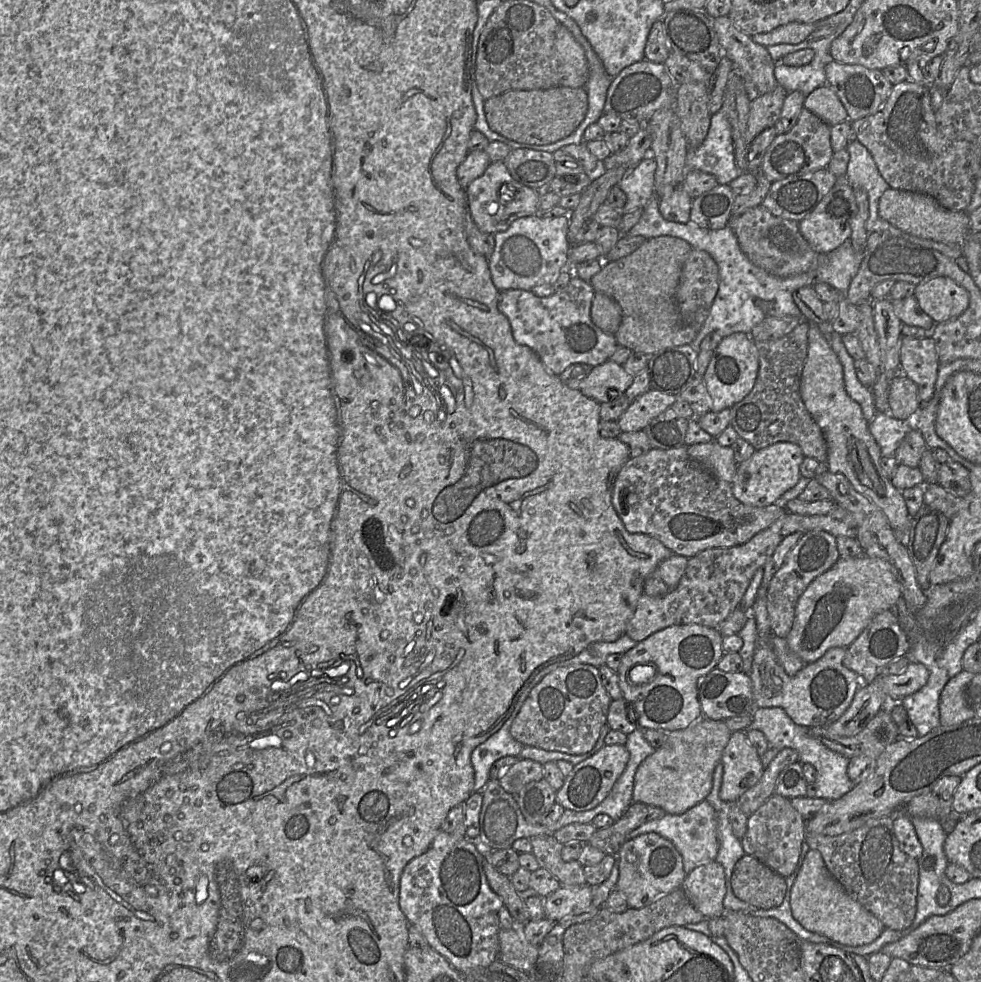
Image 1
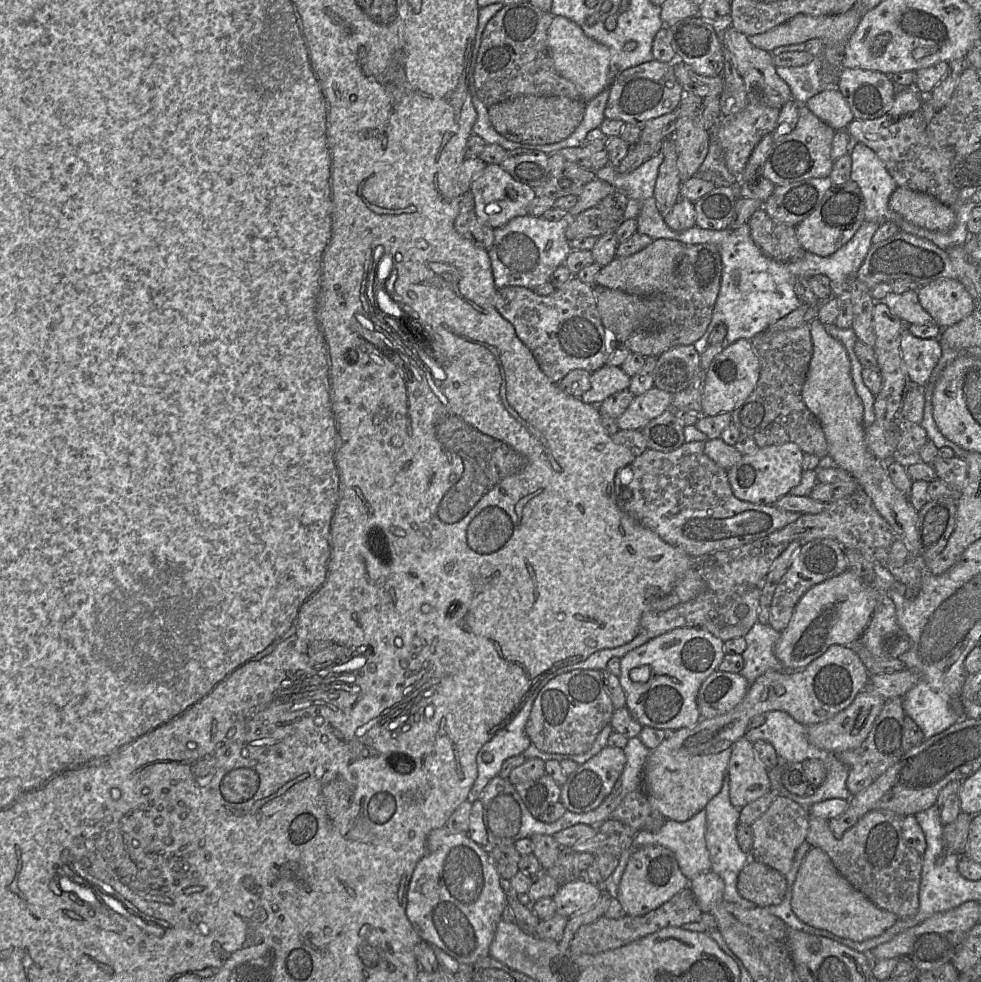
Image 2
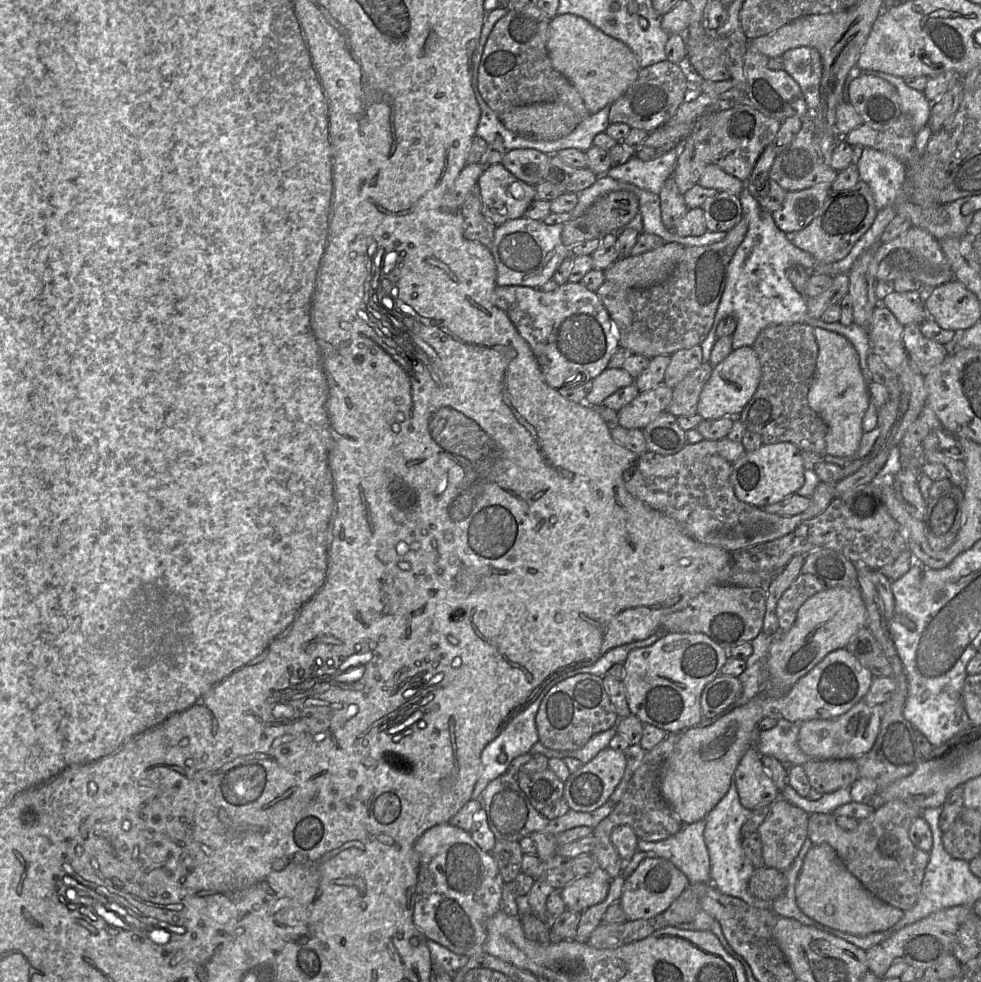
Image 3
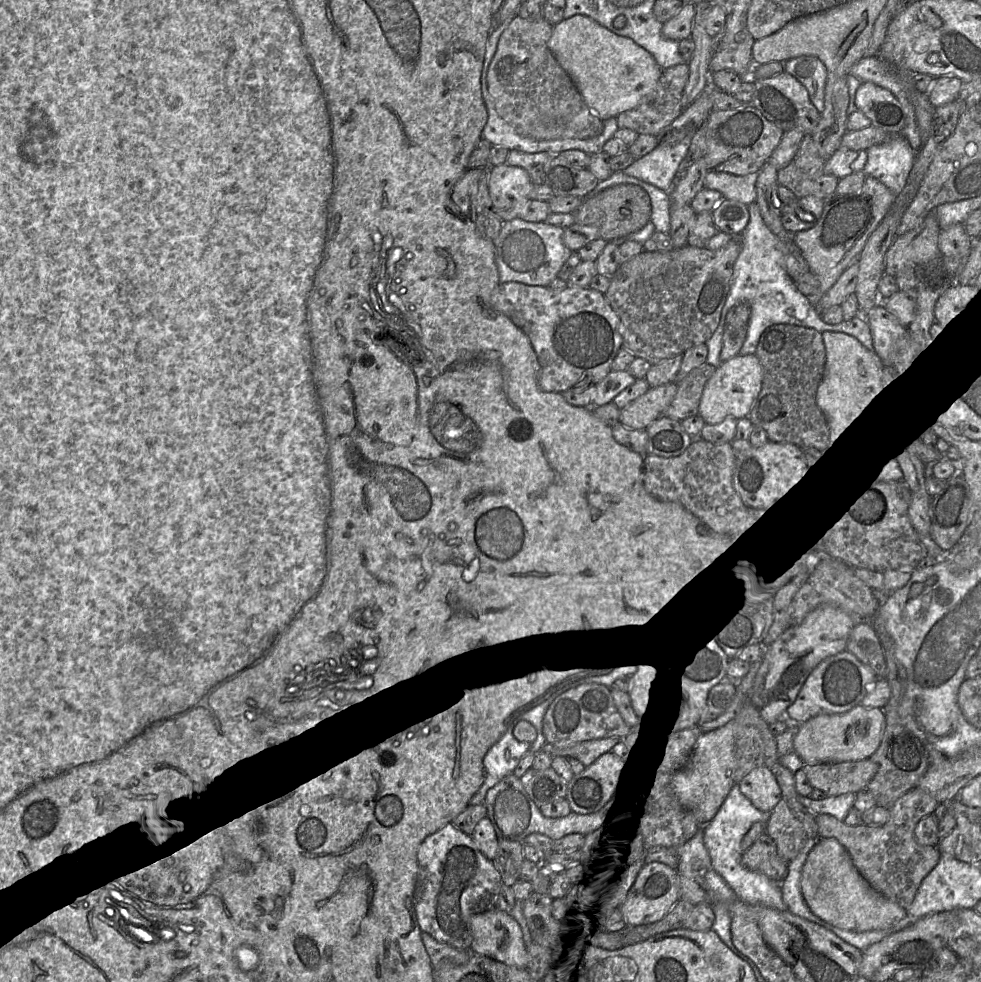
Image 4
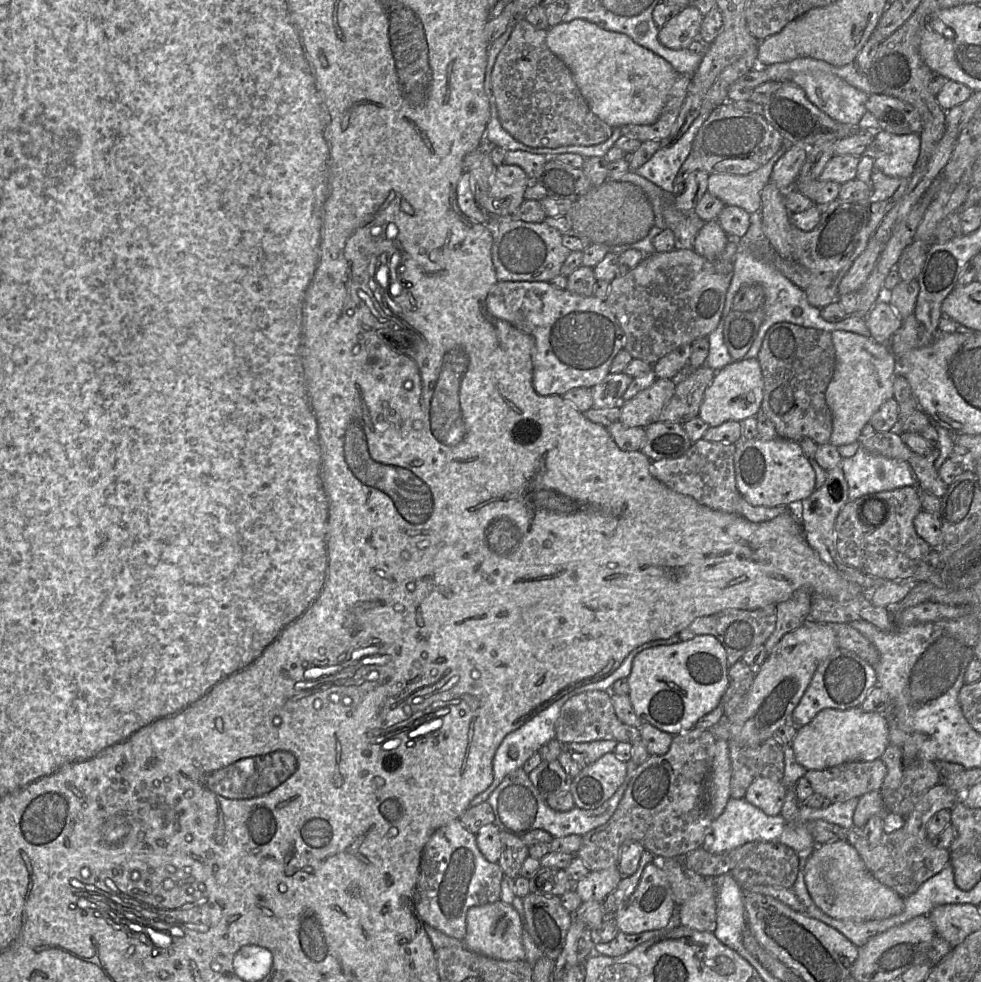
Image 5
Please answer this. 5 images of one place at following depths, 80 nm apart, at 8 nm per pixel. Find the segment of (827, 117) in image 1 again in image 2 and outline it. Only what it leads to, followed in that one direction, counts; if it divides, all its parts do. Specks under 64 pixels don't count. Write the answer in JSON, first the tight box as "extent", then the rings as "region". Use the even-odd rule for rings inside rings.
{"extent":[805,86,854,131],"region":[[[835,86],[825,87],[811,97],[805,106],[835,131],[847,129],[854,120],[850,106]]]}

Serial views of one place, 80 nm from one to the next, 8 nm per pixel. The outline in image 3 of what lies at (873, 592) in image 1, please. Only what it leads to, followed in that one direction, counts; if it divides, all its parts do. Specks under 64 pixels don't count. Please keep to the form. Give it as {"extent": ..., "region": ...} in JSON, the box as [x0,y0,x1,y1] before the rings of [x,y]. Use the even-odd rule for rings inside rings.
{"extent":[761,587,867,698],"region":[[[836,587],[818,592],[808,598],[797,612],[793,626],[776,639],[768,652],[768,678],[761,684],[761,694],[777,698],[787,694],[793,685],[806,675],[828,653],[845,648],[852,636],[866,626],[867,612],[859,587]]]}

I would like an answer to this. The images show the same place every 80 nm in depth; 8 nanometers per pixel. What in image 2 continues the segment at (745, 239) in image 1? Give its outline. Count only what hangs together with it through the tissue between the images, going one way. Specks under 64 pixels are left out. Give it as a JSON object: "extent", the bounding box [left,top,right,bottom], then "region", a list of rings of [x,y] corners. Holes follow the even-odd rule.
{"extent":[748,208,806,263],"region":[[[764,208],[752,214],[748,225],[754,243],[765,256],[782,263],[804,256],[806,250],[796,237],[796,227],[772,219]]]}

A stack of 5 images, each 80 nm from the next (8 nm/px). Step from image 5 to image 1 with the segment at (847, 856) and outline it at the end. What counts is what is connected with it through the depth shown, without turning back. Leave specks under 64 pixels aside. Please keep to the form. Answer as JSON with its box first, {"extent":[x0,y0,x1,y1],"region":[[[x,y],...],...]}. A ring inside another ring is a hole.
{"extent":[790,849,884,946],"region":[[[815,849],[808,850],[792,885],[790,907],[792,916],[806,930],[848,946],[869,944],[884,930],[881,921],[849,896],[831,876],[820,852]]]}

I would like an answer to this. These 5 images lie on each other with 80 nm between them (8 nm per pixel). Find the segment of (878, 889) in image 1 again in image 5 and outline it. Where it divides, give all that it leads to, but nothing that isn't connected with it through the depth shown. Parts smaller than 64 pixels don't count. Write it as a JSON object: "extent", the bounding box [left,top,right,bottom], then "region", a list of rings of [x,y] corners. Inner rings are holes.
{"extent":[844,783,960,899],"region":[[[939,783],[930,788],[917,802],[913,811],[904,817],[905,823],[902,828],[885,833],[877,845],[870,845],[853,829],[844,828],[844,840],[857,850],[867,869],[879,882],[905,899],[950,862],[950,851],[937,848],[930,842],[927,835],[927,823],[938,811],[951,810],[960,799],[960,793]]]}

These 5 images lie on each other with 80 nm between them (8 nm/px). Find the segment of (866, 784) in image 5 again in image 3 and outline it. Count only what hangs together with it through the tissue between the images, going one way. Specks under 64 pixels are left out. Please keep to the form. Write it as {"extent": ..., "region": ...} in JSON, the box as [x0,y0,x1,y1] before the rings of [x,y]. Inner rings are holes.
{"extent":[802,759,860,794],"region":[[[854,759],[809,760],[802,767],[810,786],[823,794],[850,788],[860,778]]]}

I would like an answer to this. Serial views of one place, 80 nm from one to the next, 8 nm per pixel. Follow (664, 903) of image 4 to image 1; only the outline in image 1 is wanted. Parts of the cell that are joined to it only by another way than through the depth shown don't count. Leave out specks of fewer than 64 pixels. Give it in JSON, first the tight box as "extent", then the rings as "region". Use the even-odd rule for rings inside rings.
{"extent":[616,832,686,908],"region":[[[654,832],[628,839],[616,857],[619,863],[616,888],[625,896],[629,908],[645,907],[660,896],[681,888],[686,876],[682,857],[676,847],[668,839]]]}

